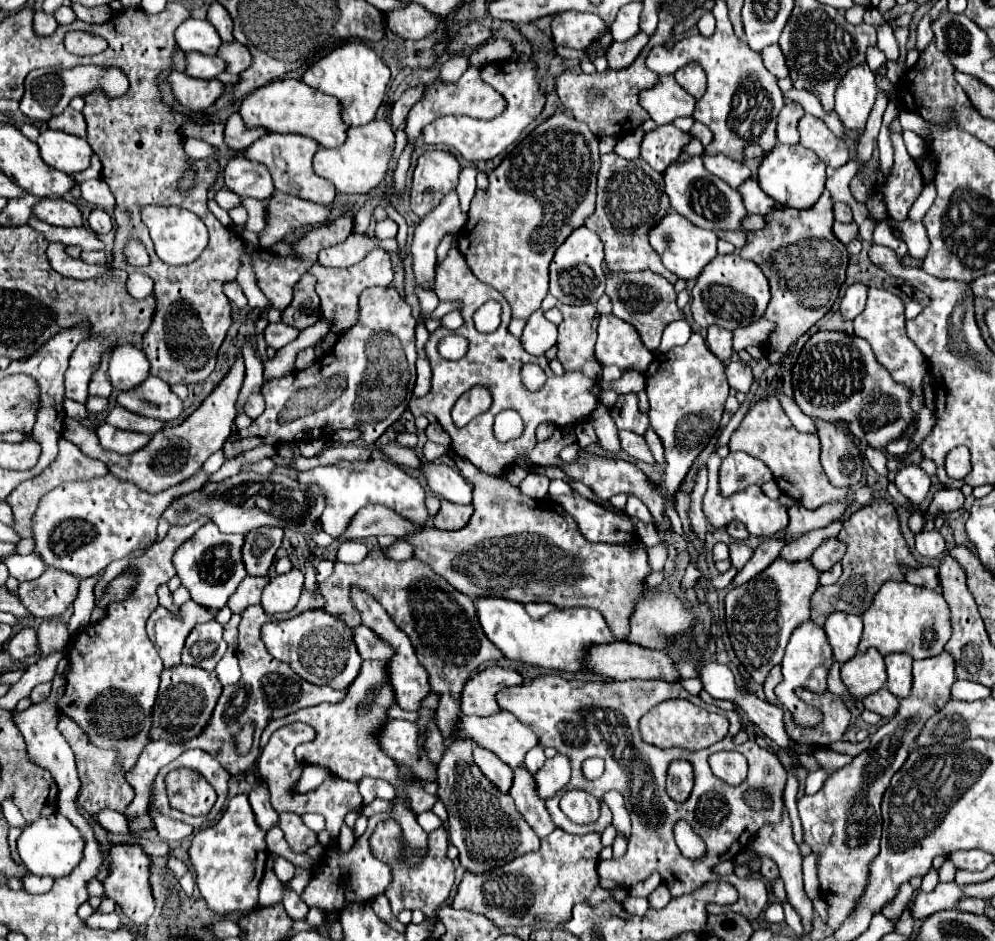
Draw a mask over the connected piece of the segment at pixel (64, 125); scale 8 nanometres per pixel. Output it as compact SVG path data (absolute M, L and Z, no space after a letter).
M67 107L59 117L53 117L49 123L49 129L59 129L59 131L65 131L65 133L71 133L71 135L77 135L77 137L85 137L85 117L83 113Z

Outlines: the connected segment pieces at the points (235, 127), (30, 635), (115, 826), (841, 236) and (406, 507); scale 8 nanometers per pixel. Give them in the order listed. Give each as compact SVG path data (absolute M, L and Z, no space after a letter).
M233 113L225 125L225 143L231 149L245 149L247 145L255 143L259 137L267 135L267 129L247 129L247 125L243 125L243 117L239 117L239 113Z
M21 629L7 645L7 651L15 659L23 659L37 651L37 633L35 629Z
M103 809L103 811L97 813L97 821L101 823L101 827L105 831L111 831L111 833L129 833L127 819L121 813L117 813L117 811Z
M835 221L832 230L833 235L835 235L843 245L847 245L849 241L855 239L859 227L857 227L857 224L854 221L851 223L837 223L837 221Z
M369 459L369 461L353 461L353 463L339 461L333 465L321 465L311 471L297 471L297 479L301 483L317 483L327 493L327 507L321 515L321 525L323 531L333 539L339 539L347 531L351 517L369 503L385 505L395 513L401 513L401 517L411 519L415 523L425 523L429 519L429 513L425 509L423 485L387 459Z

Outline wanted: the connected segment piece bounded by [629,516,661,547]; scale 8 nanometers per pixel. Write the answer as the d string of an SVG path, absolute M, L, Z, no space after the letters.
M629 516L630 520L635 526L635 532L640 539L640 541L646 546L651 547L659 544L661 538L657 532L656 526L653 523L643 523L636 517Z

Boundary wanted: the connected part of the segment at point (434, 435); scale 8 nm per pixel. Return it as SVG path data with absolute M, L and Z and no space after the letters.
M438 422L430 423L425 430L425 434L427 439L432 442L448 447L451 444L451 438L449 434L441 427Z

